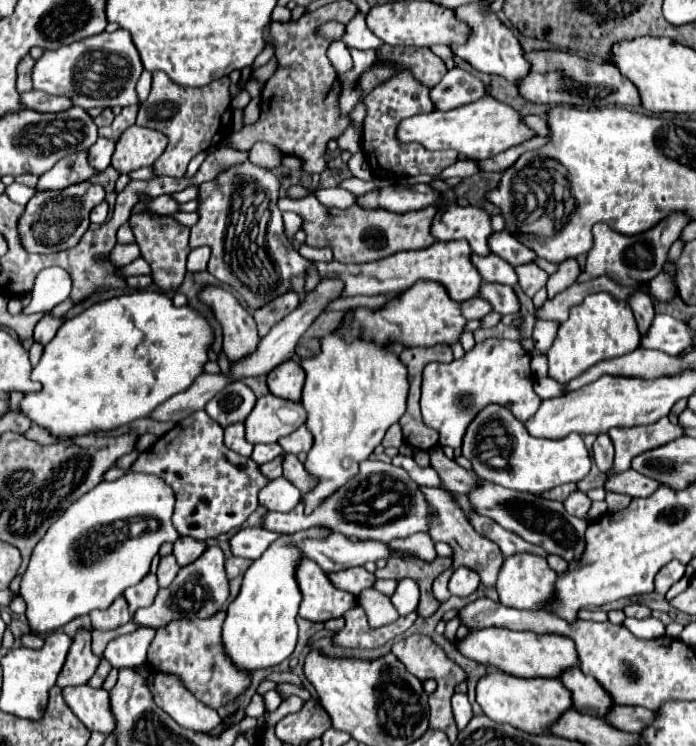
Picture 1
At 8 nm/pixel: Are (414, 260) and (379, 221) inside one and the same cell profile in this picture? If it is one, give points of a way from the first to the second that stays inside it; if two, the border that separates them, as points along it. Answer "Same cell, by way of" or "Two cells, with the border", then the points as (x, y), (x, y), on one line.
Two cells, with the border (334, 260), (344, 264), (370, 263), (399, 254), (401, 251), (427, 248), (436, 243), (436, 241)

